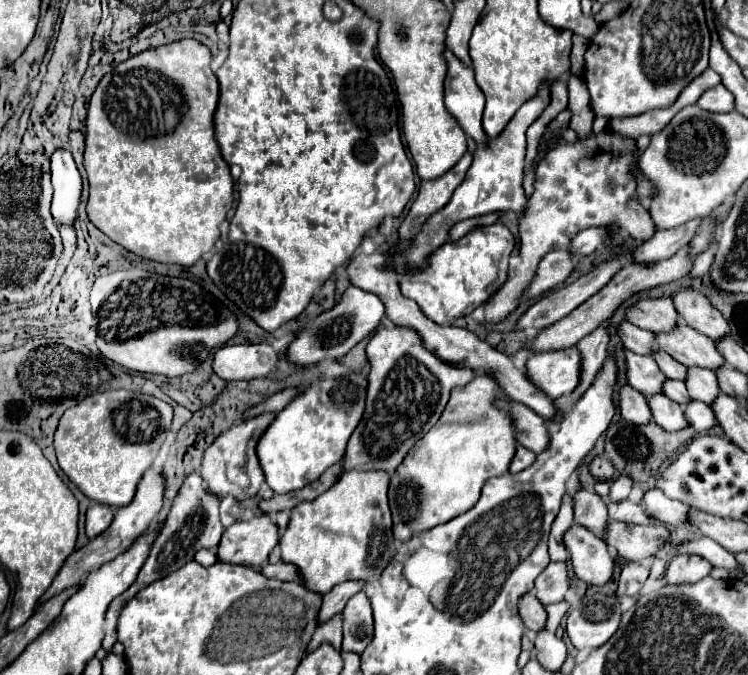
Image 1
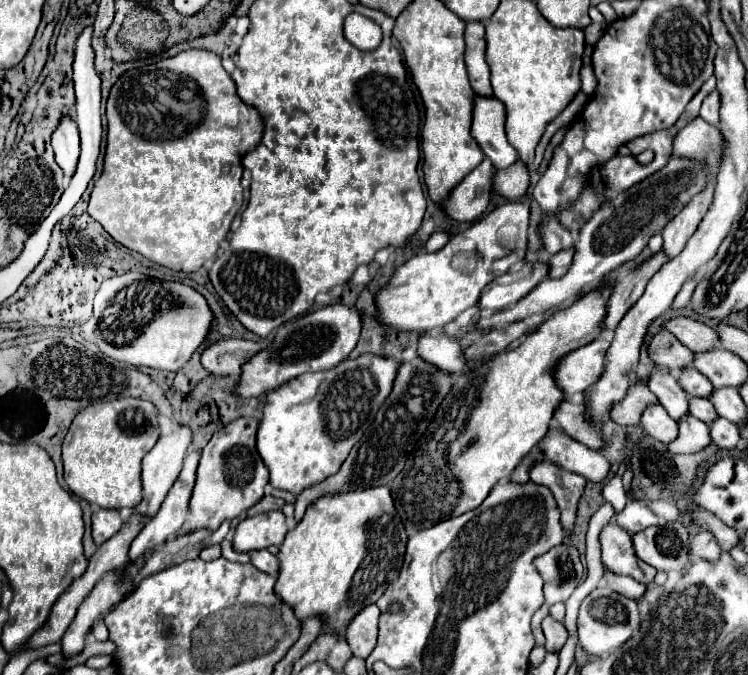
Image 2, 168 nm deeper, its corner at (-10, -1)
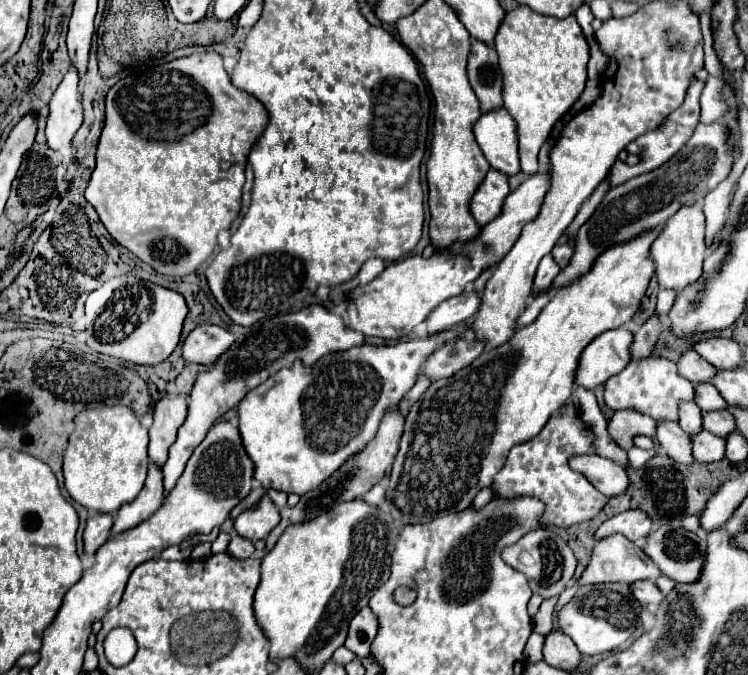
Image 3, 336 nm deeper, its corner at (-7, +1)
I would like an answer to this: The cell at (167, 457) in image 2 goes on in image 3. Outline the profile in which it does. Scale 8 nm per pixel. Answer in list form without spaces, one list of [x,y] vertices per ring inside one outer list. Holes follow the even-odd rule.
[[[166,394],[156,406],[154,406],[154,424],[150,426],[150,444],[148,444],[148,456],[150,462],[156,466],[164,466],[168,460],[168,450],[172,442],[176,442],[176,430],[180,428],[180,422],[188,416],[188,400],[184,394],[170,396]]]

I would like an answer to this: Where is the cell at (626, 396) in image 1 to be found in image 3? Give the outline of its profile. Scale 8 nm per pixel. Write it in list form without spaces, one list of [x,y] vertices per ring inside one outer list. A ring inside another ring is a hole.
[[[656,422],[656,440],[672,460],[680,464],[694,462],[690,438],[676,422]]]

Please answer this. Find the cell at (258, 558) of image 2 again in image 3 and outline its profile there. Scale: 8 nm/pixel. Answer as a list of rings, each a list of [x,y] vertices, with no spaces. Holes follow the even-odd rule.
[[[230,532],[230,534],[232,534],[232,540],[230,540],[230,546],[228,546],[228,554],[236,556],[236,558],[250,558],[250,556],[254,556],[256,548],[254,548],[254,544],[250,540],[238,536],[236,532]]]

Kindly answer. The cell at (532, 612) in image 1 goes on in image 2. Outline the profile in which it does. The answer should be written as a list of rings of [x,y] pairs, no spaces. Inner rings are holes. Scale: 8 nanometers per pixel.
[[[547,616],[543,620],[543,632],[545,632],[545,640],[547,640],[545,642],[547,652],[559,652],[565,646],[567,630],[565,630],[565,626],[561,622],[557,622],[551,616]]]

